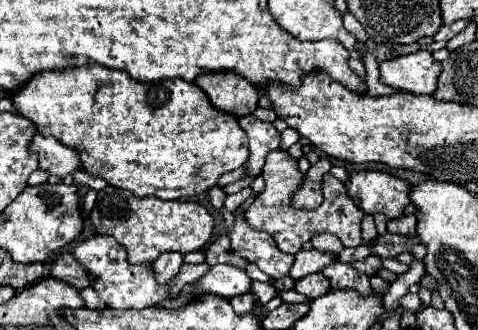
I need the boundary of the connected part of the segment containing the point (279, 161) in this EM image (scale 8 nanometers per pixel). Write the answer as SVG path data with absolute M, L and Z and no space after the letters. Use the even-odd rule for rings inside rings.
M285 150L269 152L261 176L265 180L265 190L245 210L245 218L253 228L271 234L281 252L297 254L305 242L309 242L315 234L323 234L323 232L337 236L343 242L343 246L349 248L361 244L361 222L365 214L359 208L355 208L355 202L347 196L345 184L339 182L333 174L323 176L323 184L321 184L323 204L313 210L291 208L291 196L295 194L295 186L301 184L301 172L297 168L297 160L289 156L289 152Z

